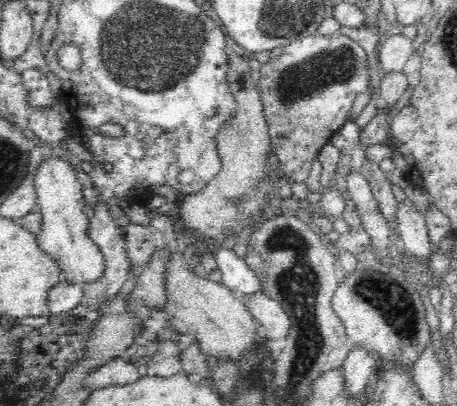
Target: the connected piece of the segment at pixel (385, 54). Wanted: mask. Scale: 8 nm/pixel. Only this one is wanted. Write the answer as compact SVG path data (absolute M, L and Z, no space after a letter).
M401 32L398 35L388 35L378 51L380 68L383 74L388 74L402 71L415 49L412 40Z

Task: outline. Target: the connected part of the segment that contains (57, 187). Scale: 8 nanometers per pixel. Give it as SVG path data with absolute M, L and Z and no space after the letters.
M57 155L42 163L35 176L35 191L38 196L37 209L43 216L41 231L37 234L40 250L56 259L61 270L66 272L66 280L72 284L85 285L98 280L105 271L105 256L100 247L89 237L91 219L82 212L85 202L82 185L78 181L71 161Z

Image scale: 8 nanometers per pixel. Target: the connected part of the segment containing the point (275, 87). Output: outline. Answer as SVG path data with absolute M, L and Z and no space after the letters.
M336 31L332 36L312 35L287 44L282 54L271 58L267 64L258 66L257 88L261 94L263 113L268 121L273 150L282 170L281 177L292 182L306 182L310 176L312 161L318 159L320 150L339 132L349 120L350 110L360 92L368 90L368 56L364 48L355 40L353 33Z

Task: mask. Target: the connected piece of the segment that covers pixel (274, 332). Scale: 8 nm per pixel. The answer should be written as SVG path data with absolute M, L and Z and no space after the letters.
M264 292L241 300L259 323L263 335L268 339L285 340L291 327L291 320L278 301L272 300Z

